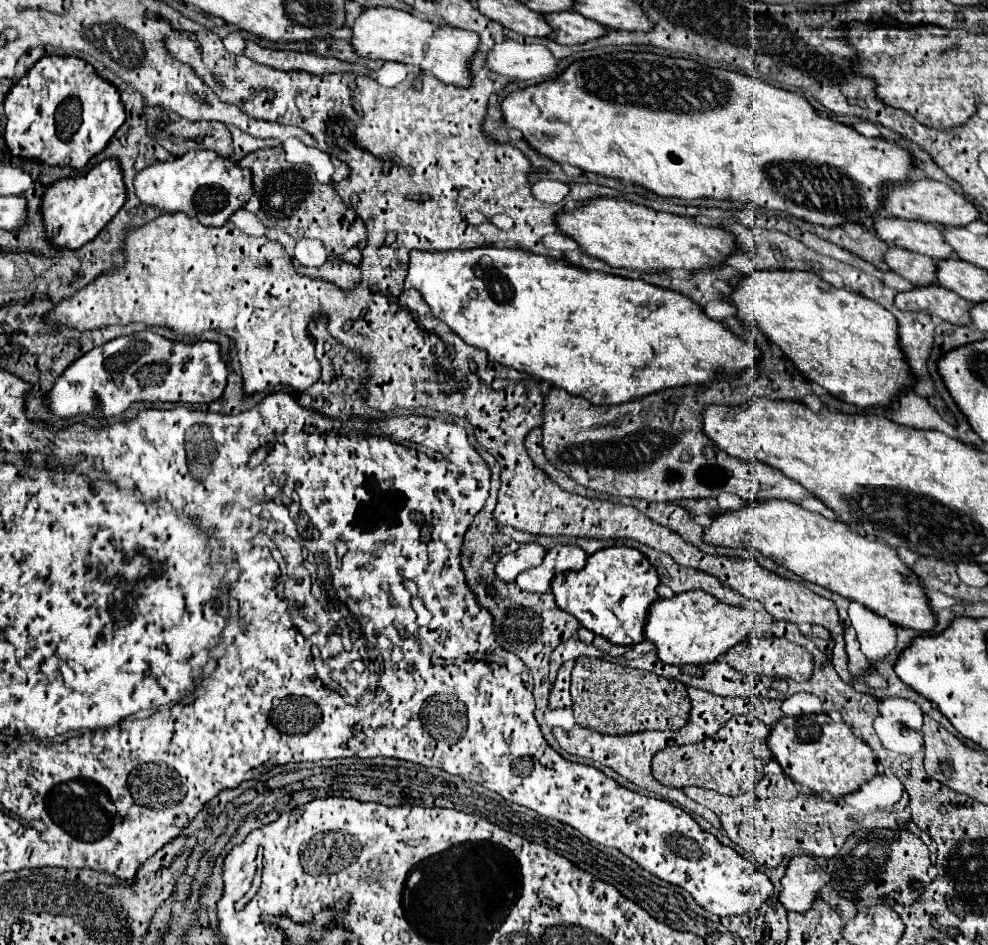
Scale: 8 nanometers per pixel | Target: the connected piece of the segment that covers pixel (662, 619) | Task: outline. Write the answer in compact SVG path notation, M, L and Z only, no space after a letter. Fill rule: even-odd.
M683 592L669 600L651 604L645 622L645 640L655 644L657 656L665 664L709 664L717 656L727 654L735 644L745 642L753 630L753 614L747 608L733 608L713 600L705 592Z

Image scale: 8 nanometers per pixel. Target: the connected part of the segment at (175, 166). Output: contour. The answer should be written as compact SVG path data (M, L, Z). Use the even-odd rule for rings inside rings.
M213 150L187 152L183 156L147 166L135 176L133 186L143 204L171 214L183 212L197 218L203 226L223 226L229 216L243 208L253 194L249 170L239 168L223 156L217 156Z

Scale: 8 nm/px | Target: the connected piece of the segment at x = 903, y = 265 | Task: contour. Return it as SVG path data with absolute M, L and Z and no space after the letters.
M889 248L885 252L883 262L889 266L891 272L903 276L915 286L925 286L933 284L933 264L935 260L929 256L921 256L917 252L909 252L903 248Z

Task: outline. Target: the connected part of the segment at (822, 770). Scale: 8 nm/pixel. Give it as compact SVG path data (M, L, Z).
M821 714L781 718L771 728L767 746L793 782L819 796L847 796L857 792L861 784L869 782L877 774L873 750L861 738L857 738L845 722L831 722L827 718L823 720Z

